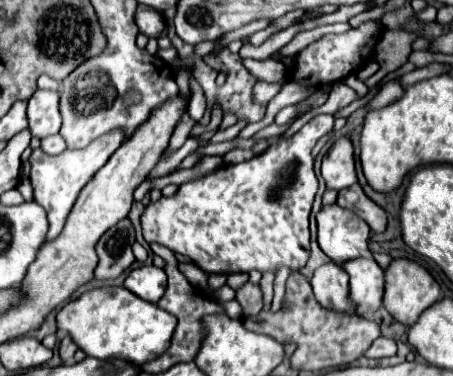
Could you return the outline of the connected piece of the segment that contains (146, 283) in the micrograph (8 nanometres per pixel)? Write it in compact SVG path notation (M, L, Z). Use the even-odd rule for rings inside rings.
M142 264L130 270L124 280L124 286L146 302L156 304L166 290L166 272L162 268L156 268L154 264Z

